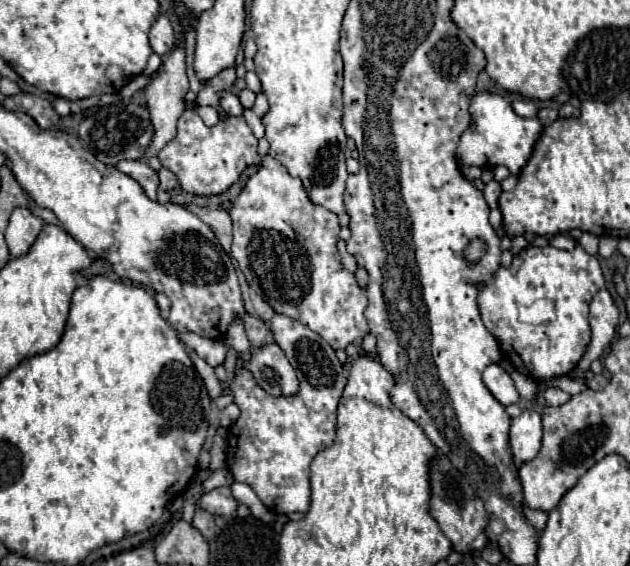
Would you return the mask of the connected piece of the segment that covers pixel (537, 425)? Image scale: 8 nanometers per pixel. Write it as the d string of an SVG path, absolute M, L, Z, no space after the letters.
M525 409L517 419L511 421L511 453L515 465L523 465L537 457L541 449L541 415L535 409Z

